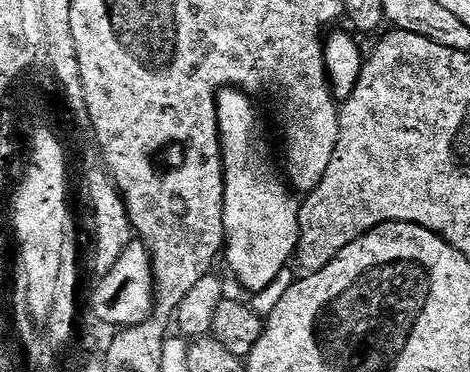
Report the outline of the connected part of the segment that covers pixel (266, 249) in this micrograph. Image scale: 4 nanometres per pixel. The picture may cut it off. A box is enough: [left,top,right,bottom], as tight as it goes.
[215,88,300,292]

